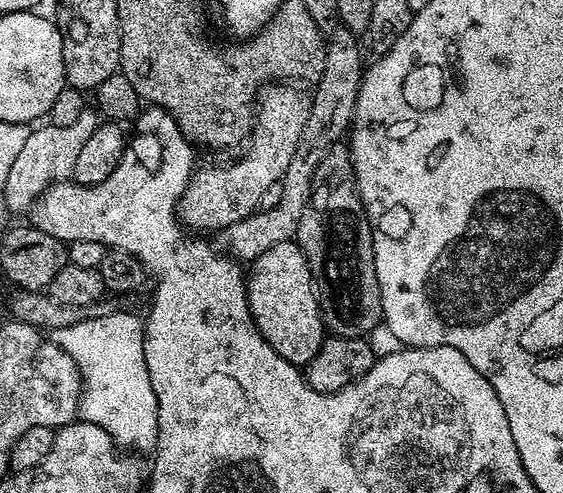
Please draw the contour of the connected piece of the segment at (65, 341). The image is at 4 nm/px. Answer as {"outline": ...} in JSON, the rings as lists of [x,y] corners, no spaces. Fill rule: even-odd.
{"outline":[[[116,309],[110,315],[103,315],[97,319],[83,319],[74,325],[55,328],[50,337],[72,358],[80,371],[82,390],[79,418],[83,422],[106,429],[108,436],[121,449],[127,449],[132,453],[151,452],[158,437],[158,397],[154,393],[154,385],[150,385],[150,373],[144,360],[144,324],[141,316]]]}

